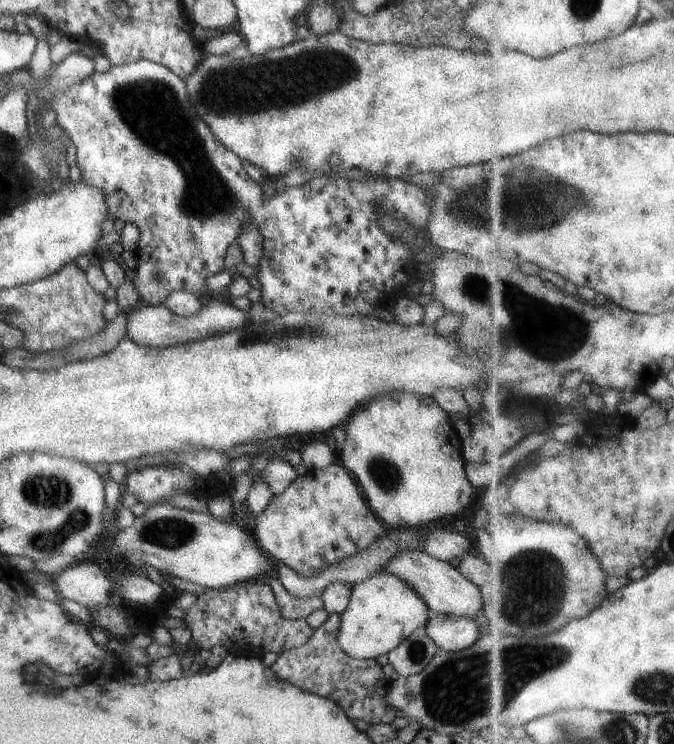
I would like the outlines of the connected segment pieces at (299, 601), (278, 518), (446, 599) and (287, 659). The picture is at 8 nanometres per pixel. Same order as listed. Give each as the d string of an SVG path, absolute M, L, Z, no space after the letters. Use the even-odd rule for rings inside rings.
M266 577L264 581L273 590L275 603L284 618L290 620L306 619L312 612L324 608L321 597L296 598L292 594L288 594L278 578Z
M332 463L324 470L308 470L304 475L298 475L284 492L274 495L268 502L266 509L255 517L254 537L259 546L276 561L292 568L300 576L312 576L370 548L376 540L384 538L386 526L375 515L362 494L358 492L354 479L348 476L345 467Z
M400 552L396 554L384 568L400 580L404 580L414 592L424 600L430 611L441 615L461 616L470 620L481 621L482 618L482 594L480 587L462 576L458 568L451 566L449 562L432 558L427 552Z
M330 614L327 620L314 629L312 638L298 648L281 652L271 669L278 678L289 682L302 691L333 700L351 720L358 718L368 724L391 723L400 716L388 706L386 694L390 681L384 676L382 666L374 658L364 660L352 658L339 646L340 615Z

